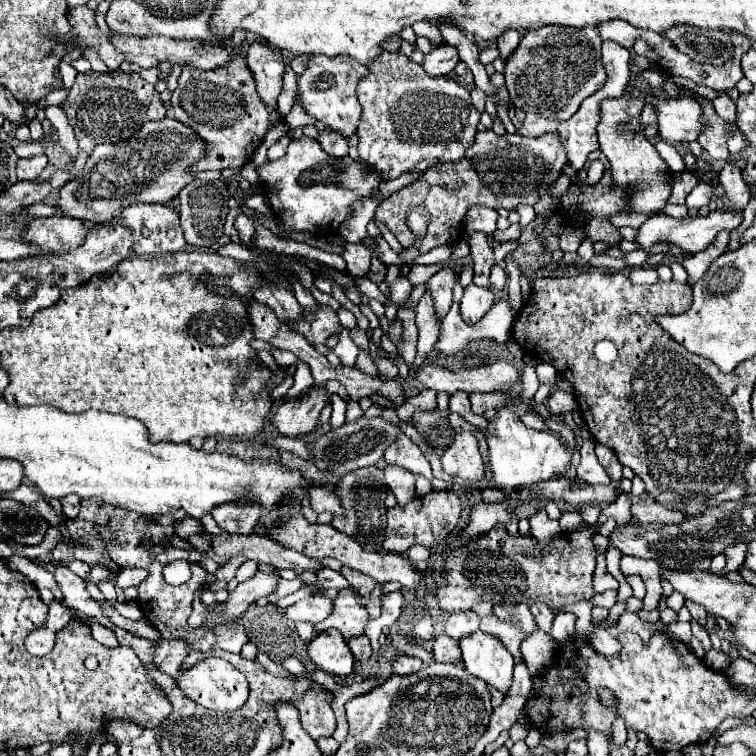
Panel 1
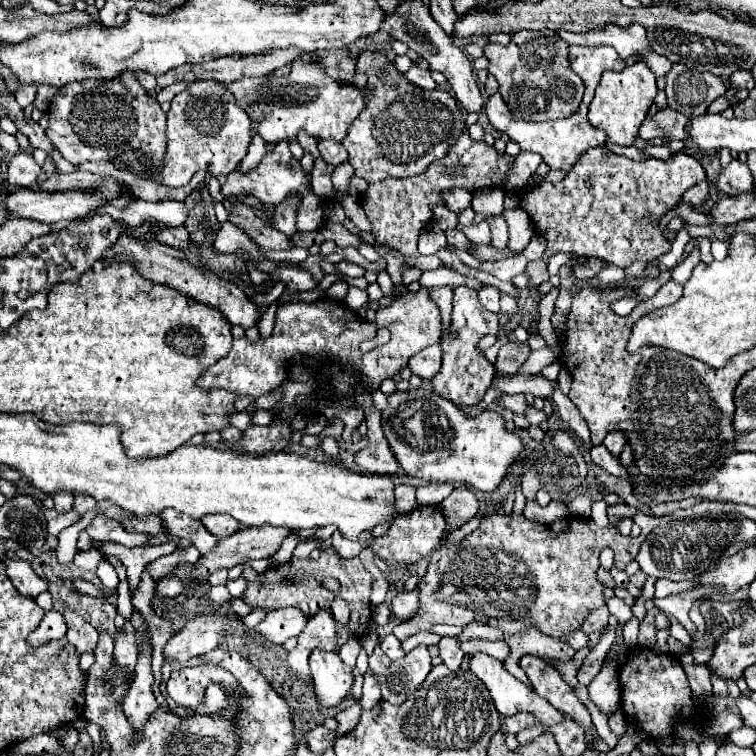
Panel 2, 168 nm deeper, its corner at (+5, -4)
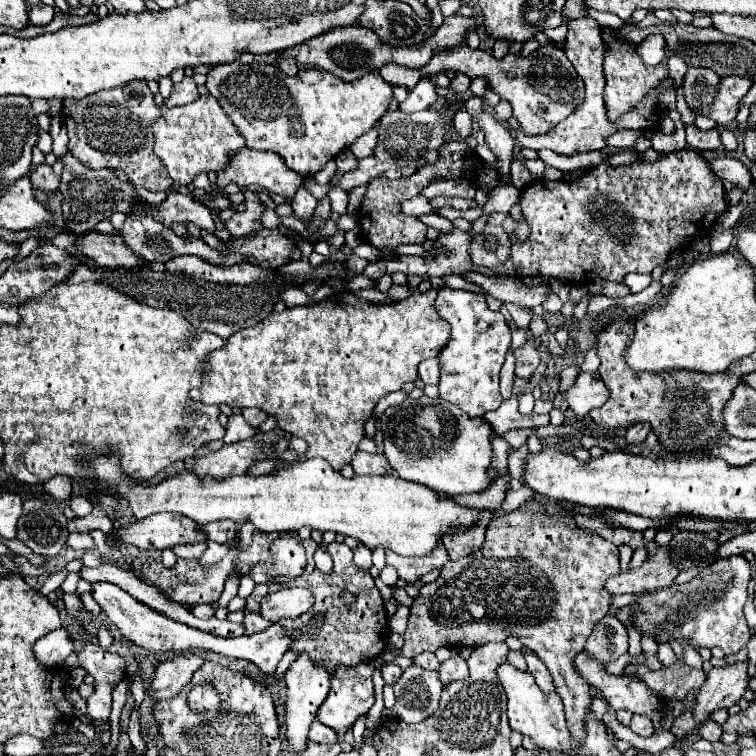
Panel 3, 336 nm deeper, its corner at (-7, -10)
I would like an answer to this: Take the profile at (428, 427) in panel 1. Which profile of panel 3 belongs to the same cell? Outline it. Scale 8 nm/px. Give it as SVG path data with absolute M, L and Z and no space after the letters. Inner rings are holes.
M408 397L400 405L388 407L380 423L384 433L384 455L402 479L428 485L452 497L478 493L490 485L486 469L492 459L492 429L482 417L470 419L460 407L442 399Z

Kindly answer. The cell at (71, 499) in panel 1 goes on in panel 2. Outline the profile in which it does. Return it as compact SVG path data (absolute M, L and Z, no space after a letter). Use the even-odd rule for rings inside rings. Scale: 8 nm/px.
M56 493L54 495L54 509L58 511L58 513L66 513L66 511L70 511L72 509L72 503L74 503L74 497L70 495L70 493Z

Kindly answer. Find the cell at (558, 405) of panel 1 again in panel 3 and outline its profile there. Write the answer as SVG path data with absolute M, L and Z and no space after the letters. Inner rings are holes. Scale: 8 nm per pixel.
M512 393L512 397L506 399L496 411L488 411L482 417L492 427L492 431L496 431L496 435L502 435L510 429L534 429L534 427L542 427L542 425L550 423L548 415L518 413L518 395L516 393Z

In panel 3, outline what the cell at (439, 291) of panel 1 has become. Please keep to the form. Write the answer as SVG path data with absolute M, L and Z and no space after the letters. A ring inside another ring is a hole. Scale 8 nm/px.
M414 287L410 297L402 299L402 301L396 301L396 303L368 303L368 301L356 297L350 291L334 291L328 299L324 299L320 303L312 303L312 305L306 305L306 307L292 307L292 309L286 309L282 313L270 313L256 327L248 327L244 331L236 331L236 335L230 335L222 349L208 355L202 385L200 385L200 389L192 389L190 397L200 401L200 403L206 403L206 405L208 403L214 403L214 405L228 403L230 407L240 407L240 409L242 407L256 407L256 409L268 413L270 417L274 417L282 431L286 431L294 437L302 437L308 443L306 453L300 455L298 461L304 461L304 459L310 459L310 457L322 457L336 471L340 471L344 465L348 465L352 461L354 453L358 451L358 443L364 439L364 423L372 417L372 409L376 407L378 399L392 393L392 391L402 389L404 383L416 381L418 379L418 371L416 371L418 363L424 361L424 359L430 359L430 357L438 357L444 343L448 343L450 327L448 327L448 323L444 323L440 319L440 315L436 315L436 311L432 311L434 309L432 307L434 299L436 299L436 289L432 289L432 287L426 293L418 293L416 287Z

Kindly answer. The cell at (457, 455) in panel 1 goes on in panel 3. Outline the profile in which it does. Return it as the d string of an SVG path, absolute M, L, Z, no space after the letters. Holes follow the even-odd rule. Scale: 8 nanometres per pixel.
M484 511L480 515L480 525L478 527L470 527L466 531L458 531L454 535L444 535L444 547L450 553L450 559L462 559L472 555L474 551L478 551L484 543L484 533L486 533L486 525L492 521L492 513Z

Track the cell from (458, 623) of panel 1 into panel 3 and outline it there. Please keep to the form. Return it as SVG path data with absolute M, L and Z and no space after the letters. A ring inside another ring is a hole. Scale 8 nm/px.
M456 655L438 667L438 677L442 685L448 685L452 681L462 681L468 677L468 665L460 655Z

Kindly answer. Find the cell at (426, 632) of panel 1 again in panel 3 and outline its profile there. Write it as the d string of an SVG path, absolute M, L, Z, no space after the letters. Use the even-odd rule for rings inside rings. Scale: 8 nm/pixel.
M416 665L404 669L400 681L394 683L394 717L404 723L422 723L436 711L442 689L436 671L426 671Z

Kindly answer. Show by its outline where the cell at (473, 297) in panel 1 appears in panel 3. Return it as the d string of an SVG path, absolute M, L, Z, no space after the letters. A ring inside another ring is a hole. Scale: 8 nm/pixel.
M450 287L438 289L434 301L436 313L450 323L450 341L440 351L440 399L458 405L468 417L482 417L486 411L494 411L502 403L498 389L498 377L504 363L504 355L510 347L510 327L500 311L490 311L484 295L470 291L458 291Z

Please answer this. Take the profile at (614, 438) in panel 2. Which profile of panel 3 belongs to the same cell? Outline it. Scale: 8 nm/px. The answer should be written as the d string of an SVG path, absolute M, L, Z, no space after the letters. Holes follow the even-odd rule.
M636 423L636 425L632 425L632 427L626 431L626 441L628 441L628 445L644 443L648 431L650 431L648 423Z

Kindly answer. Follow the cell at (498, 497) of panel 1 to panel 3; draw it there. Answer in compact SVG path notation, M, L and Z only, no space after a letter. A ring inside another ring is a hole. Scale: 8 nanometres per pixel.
M530 499L510 515L490 521L482 549L464 559L448 561L436 581L420 587L420 593L410 607L402 655L412 659L424 651L436 651L438 647L480 647L484 643L504 641L514 635L550 669L556 693L564 701L570 733L574 739L582 741L584 715L592 699L588 695L588 683L576 675L574 657L584 649L594 625L608 613L612 595L604 591L604 581L618 571L620 555L614 543L578 529L570 515L548 515L544 505L540 505L536 499Z

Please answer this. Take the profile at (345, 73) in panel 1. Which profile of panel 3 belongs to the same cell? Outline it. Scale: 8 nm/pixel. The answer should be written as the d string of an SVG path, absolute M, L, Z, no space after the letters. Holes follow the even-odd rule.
M234 61L210 67L206 87L218 99L226 115L232 119L234 127L244 137L246 147L278 153L284 159L284 163L302 177L318 173L320 169L324 169L326 161L334 159L338 153L348 149L362 133L366 133L380 121L380 117L388 111L388 105L392 101L392 85L382 79L378 69L366 73L356 81L342 81L340 77L318 67L300 69L298 75L288 77L282 71L278 71L278 67L274 67L272 63Z

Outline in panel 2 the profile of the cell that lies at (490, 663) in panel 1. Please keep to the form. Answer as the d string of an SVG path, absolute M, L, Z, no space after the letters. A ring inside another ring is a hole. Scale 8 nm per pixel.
M480 651L478 653L470 653L468 657L470 657L468 659L468 669L488 687L498 713L502 713L502 715L516 715L520 711L528 711L528 713L536 715L542 725L558 725L558 721L562 719L562 713L558 709L554 709L552 705L548 705L548 701L538 697L528 685L520 683L514 675L510 675L502 661L494 659L494 657L486 655L486 653L480 653Z

